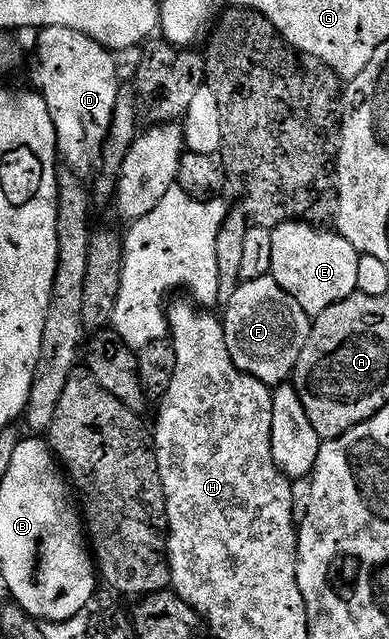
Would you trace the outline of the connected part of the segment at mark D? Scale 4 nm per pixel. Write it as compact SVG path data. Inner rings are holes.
M47 26L35 38L36 58L40 61L38 90L46 100L46 108L50 108L50 120L54 120L59 157L65 167L75 170L81 176L88 176L96 165L101 165L104 146L108 142L108 133L114 120L114 108L122 89L122 83L116 79L117 55L90 36L61 26Z

